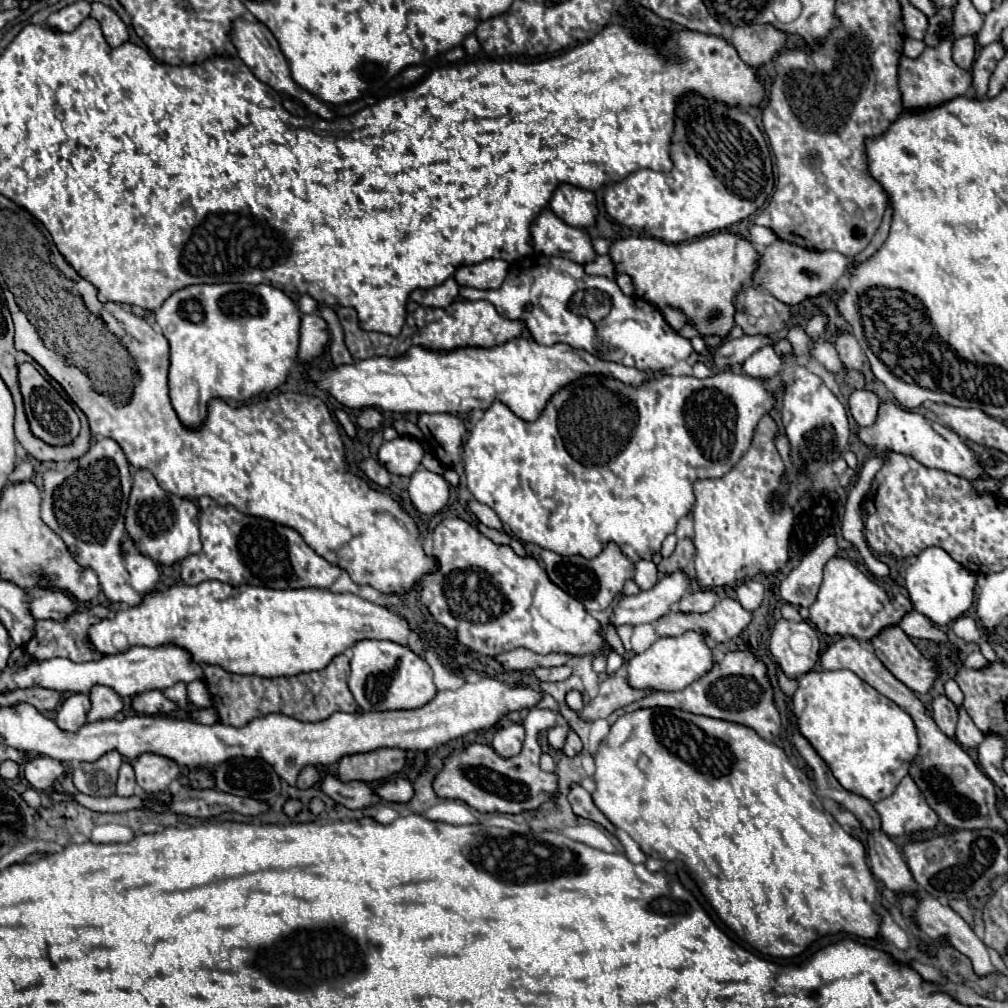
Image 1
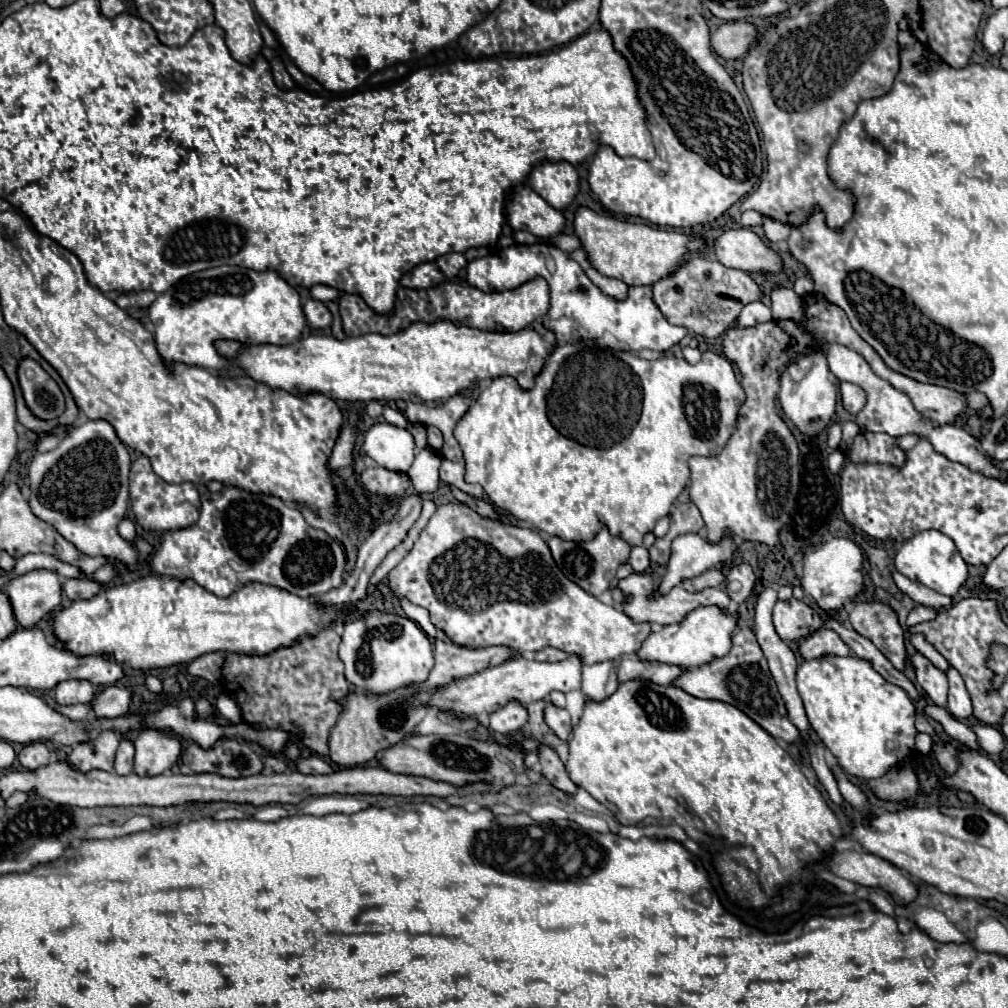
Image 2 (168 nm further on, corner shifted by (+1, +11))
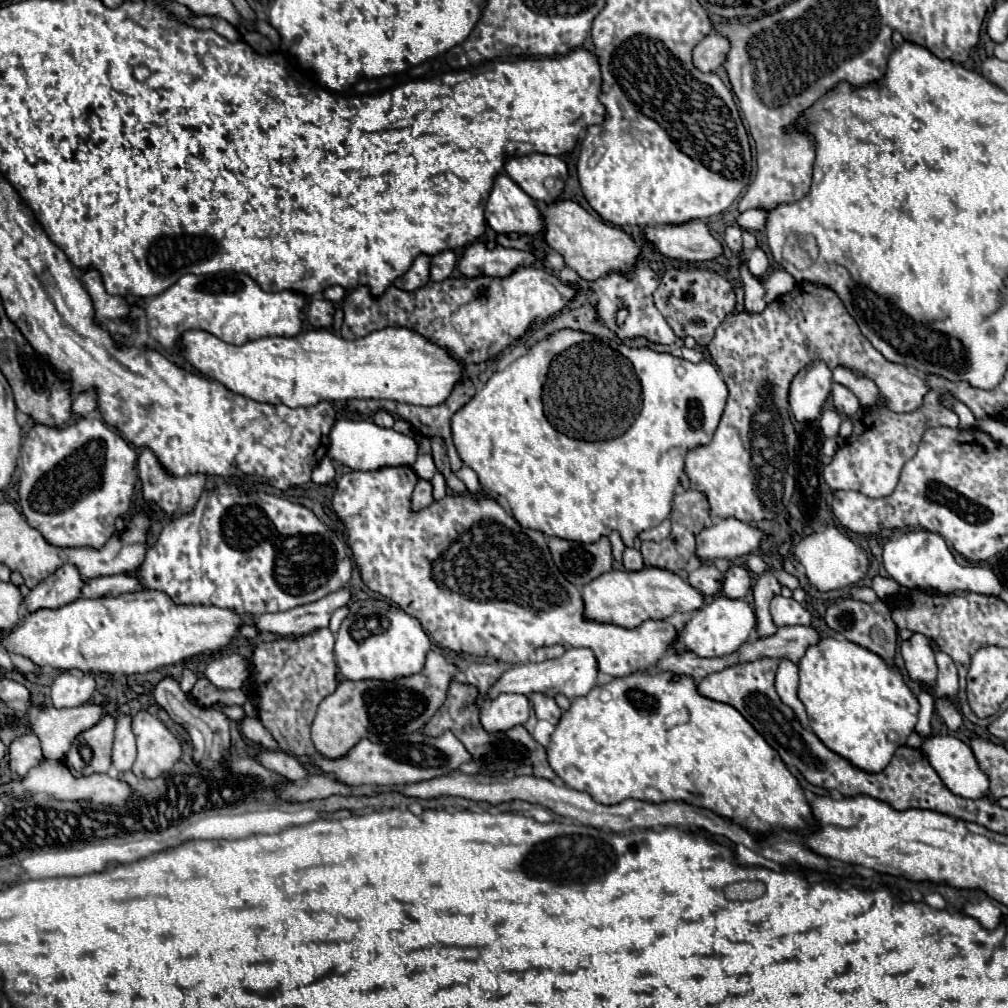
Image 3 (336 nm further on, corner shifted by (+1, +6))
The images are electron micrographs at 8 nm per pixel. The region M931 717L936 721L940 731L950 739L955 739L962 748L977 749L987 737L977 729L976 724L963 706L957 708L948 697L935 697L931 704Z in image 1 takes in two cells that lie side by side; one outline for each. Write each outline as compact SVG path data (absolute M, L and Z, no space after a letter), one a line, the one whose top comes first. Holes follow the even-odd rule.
M941 695L934 698L930 710L931 717L936 721L940 731L950 739L955 739L959 713L954 703L945 695Z
M962 705L958 708L958 713L959 720L955 740L967 751L968 749L977 749L987 735L981 733L980 729L977 729L976 724L972 721L972 718L968 716L968 713L963 709Z

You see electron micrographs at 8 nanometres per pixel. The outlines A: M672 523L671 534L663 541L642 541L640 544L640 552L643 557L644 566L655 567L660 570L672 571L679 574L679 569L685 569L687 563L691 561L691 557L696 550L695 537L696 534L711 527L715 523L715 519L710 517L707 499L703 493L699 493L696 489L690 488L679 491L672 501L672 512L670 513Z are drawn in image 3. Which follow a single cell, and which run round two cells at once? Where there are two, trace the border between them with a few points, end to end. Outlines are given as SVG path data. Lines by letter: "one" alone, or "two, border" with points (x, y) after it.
A: one

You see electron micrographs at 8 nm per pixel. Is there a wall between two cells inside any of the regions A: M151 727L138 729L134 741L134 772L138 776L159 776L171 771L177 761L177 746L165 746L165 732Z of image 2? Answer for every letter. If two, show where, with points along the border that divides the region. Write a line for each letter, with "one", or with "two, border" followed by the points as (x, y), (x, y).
A: one

